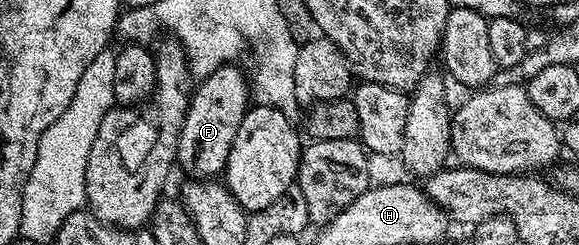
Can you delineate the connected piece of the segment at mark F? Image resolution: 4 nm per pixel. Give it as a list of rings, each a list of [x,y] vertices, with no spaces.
[[[230,64],[221,66],[211,76],[200,79],[196,83],[195,89],[191,94],[189,111],[185,113],[185,119],[181,125],[181,135],[177,145],[176,165],[183,173],[189,174],[193,180],[213,180],[224,171],[227,164],[227,156],[231,152],[231,144],[235,140],[235,132],[239,132],[239,124],[243,124],[243,116],[251,105],[251,82],[240,70],[240,65]]]

